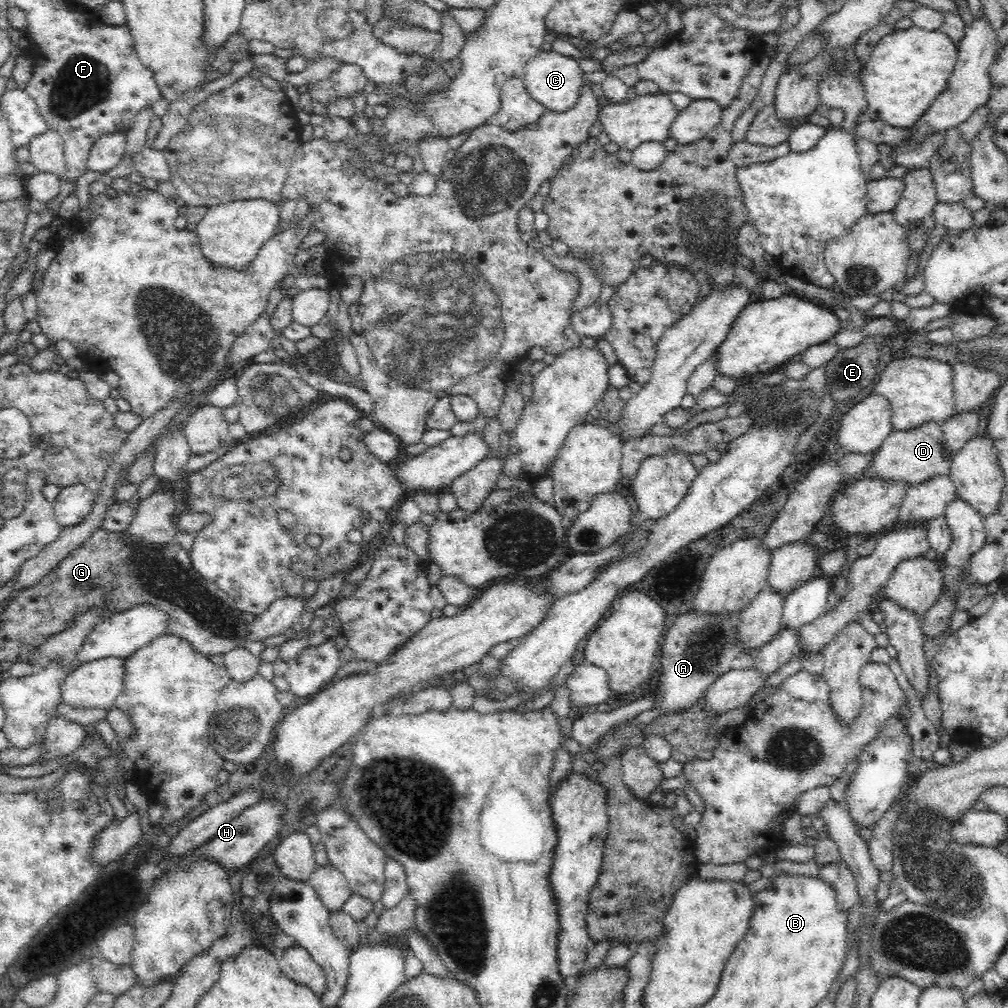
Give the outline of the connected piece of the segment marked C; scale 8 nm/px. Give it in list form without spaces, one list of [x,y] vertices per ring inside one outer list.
[[[556,51],[541,52],[532,60],[526,62],[523,70],[523,83],[530,97],[540,103],[546,111],[570,110],[579,100],[582,85],[584,84],[583,73],[572,57],[556,53]]]

